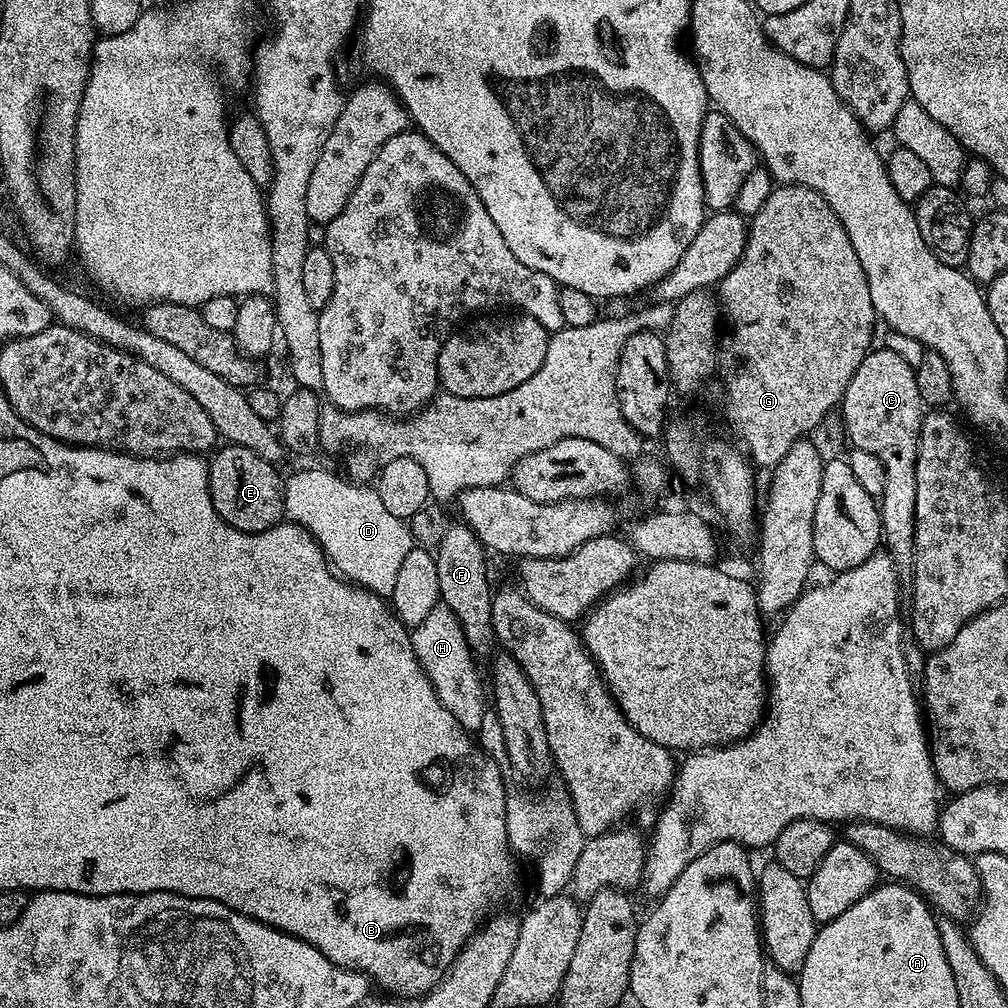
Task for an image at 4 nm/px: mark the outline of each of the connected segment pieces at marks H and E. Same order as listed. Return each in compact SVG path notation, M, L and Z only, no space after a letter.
M439 602L430 610L430 614L422 622L411 629L414 654L430 682L434 686L434 694L438 694L438 702L458 718L458 722L469 734L479 733L482 718L486 711L486 684L480 681L480 672L476 669L477 657L473 656L466 636L462 634L462 626L458 626L458 618L454 618L454 610L450 610L443 602Z
M237 444L222 448L208 464L208 485L214 510L218 510L227 524L243 532L264 532L281 523L285 519L284 480L276 473L277 465L266 462L254 454L254 450L246 450Z

